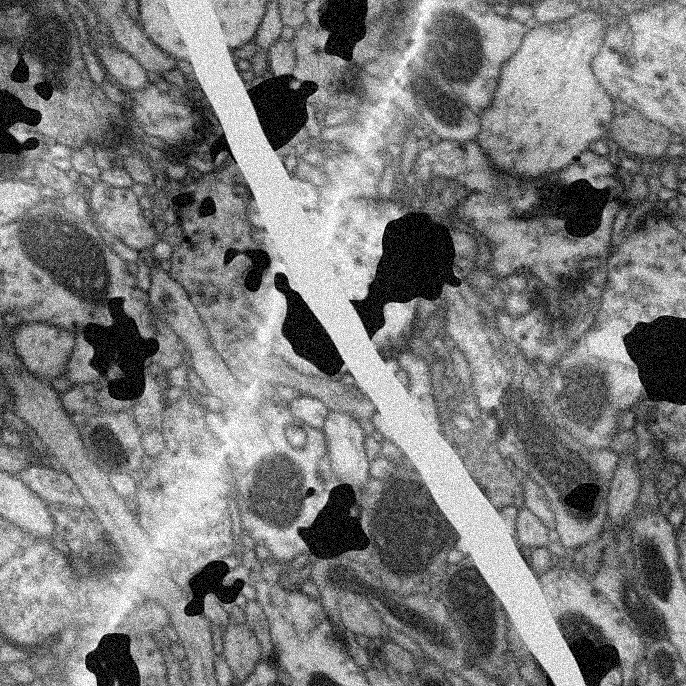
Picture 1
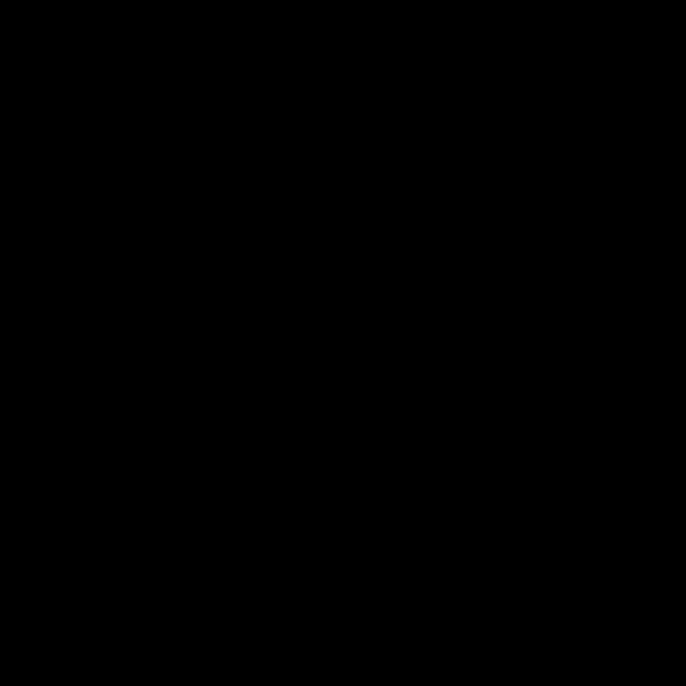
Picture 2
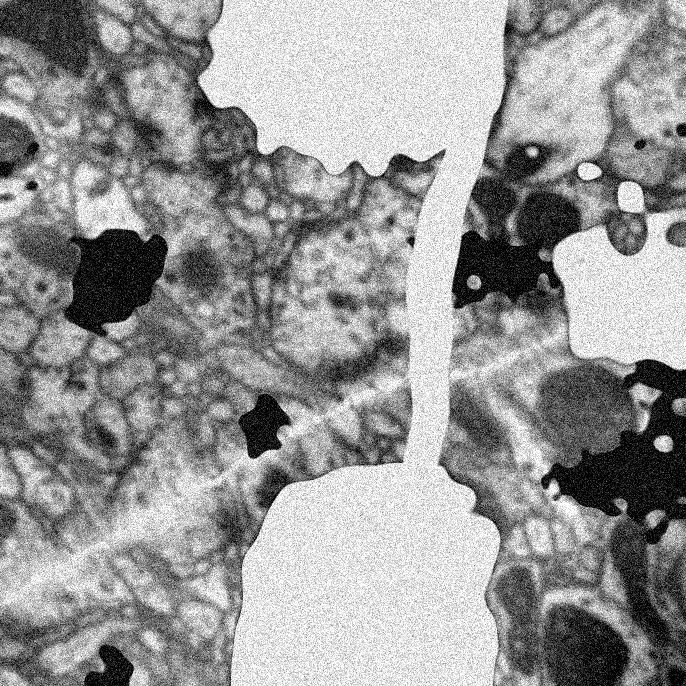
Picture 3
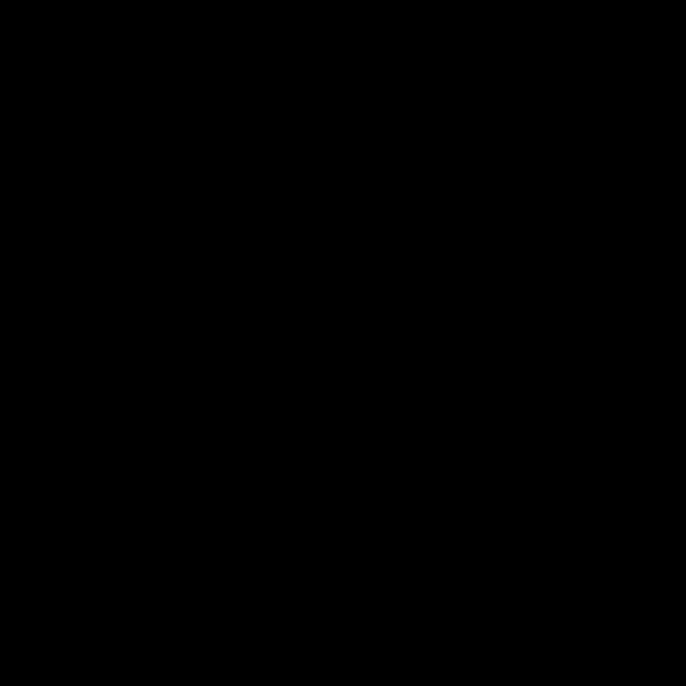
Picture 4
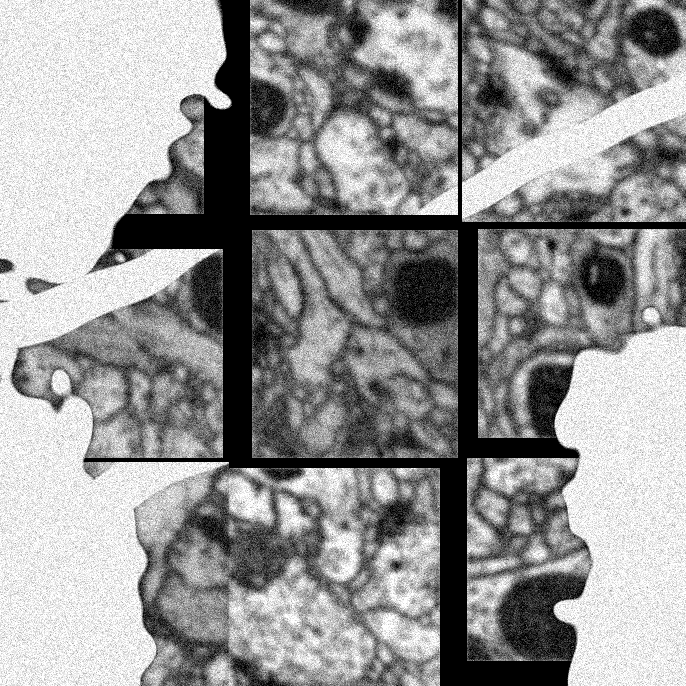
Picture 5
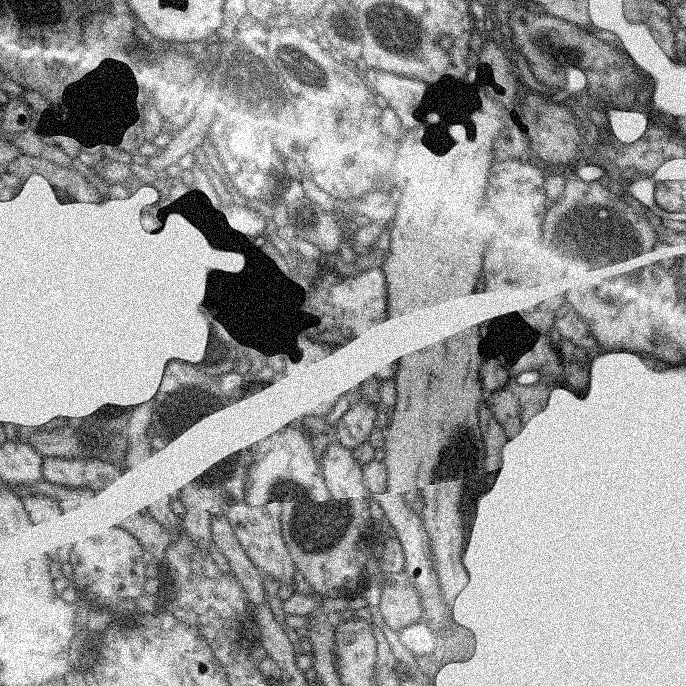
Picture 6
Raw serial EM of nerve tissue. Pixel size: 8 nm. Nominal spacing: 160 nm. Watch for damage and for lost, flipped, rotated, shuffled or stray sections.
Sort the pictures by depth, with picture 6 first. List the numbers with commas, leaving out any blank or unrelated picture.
6, 1, 3, 5

